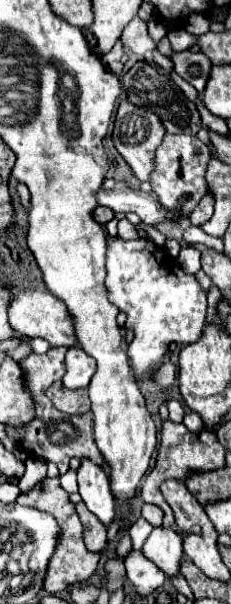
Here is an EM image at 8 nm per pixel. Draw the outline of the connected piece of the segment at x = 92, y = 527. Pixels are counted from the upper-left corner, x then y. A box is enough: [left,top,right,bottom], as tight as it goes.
[76,503,106,551]

